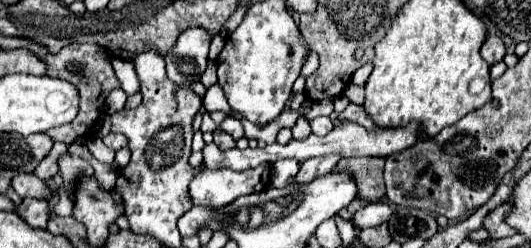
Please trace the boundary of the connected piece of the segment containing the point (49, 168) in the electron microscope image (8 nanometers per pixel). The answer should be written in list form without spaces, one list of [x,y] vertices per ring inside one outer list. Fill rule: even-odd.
[[[54,143],[54,147],[52,147],[52,151],[40,161],[40,165],[34,169],[34,175],[38,177],[38,179],[50,179],[50,177],[54,177],[56,173],[58,173],[58,165],[56,165],[56,157],[60,157],[60,153],[64,153],[64,149],[66,149],[66,145],[60,145],[60,143]]]

